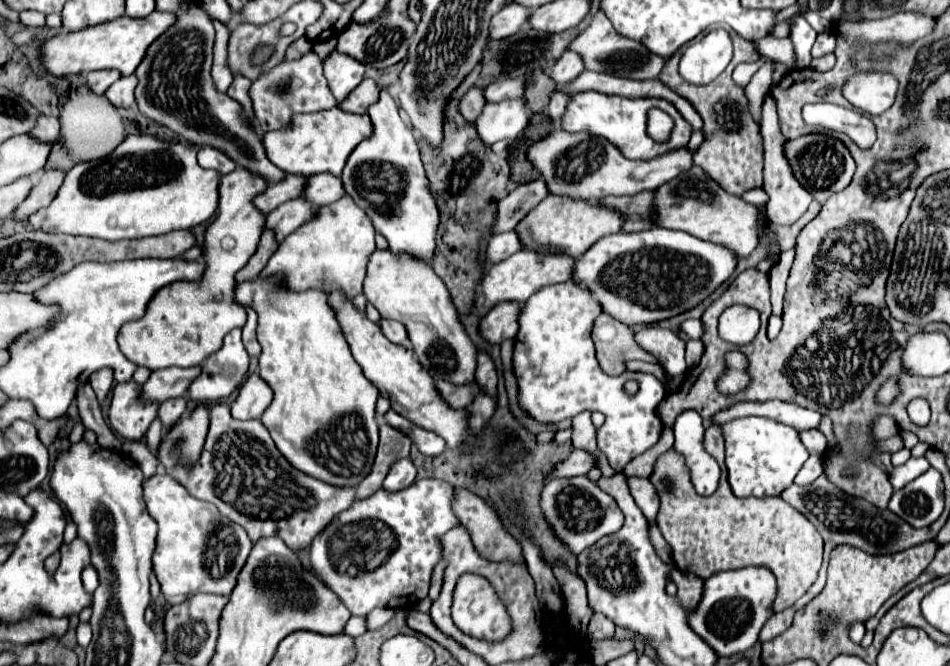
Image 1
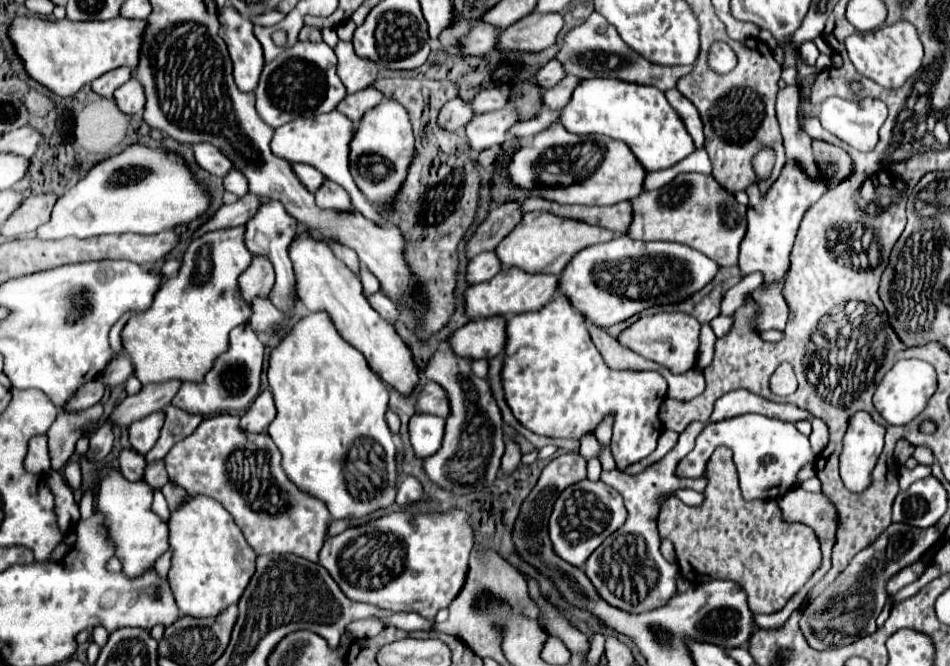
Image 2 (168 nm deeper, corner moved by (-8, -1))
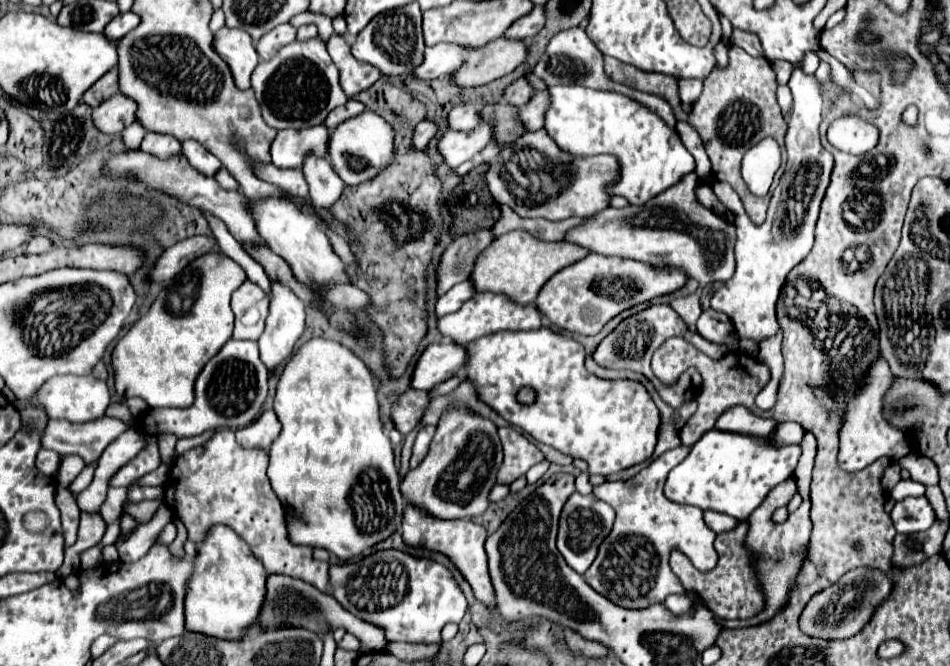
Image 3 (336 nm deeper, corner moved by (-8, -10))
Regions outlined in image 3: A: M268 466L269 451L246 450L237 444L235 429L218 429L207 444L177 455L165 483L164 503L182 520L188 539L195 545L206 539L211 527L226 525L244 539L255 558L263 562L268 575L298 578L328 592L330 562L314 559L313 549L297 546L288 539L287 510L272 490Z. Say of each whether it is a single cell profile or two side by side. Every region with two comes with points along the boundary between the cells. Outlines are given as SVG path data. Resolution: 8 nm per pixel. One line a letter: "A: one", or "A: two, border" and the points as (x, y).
A: one

